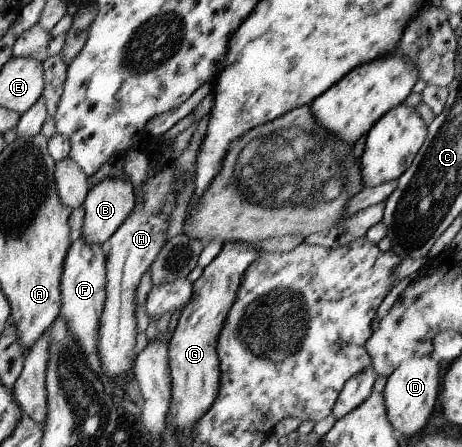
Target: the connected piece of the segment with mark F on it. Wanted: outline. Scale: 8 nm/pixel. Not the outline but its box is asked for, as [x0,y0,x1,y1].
[61,237,113,384]

